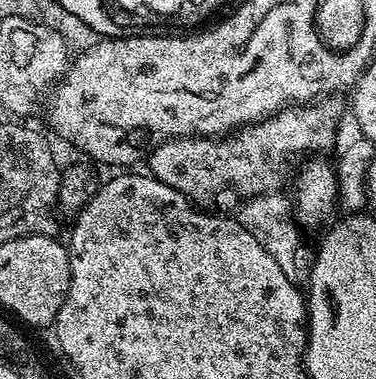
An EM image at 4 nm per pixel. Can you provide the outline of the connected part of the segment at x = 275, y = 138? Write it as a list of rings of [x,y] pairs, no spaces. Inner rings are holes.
[[[320,100],[315,104],[293,104],[285,106],[270,118],[261,122],[252,122],[239,130],[214,138],[170,138],[161,146],[153,146],[147,155],[147,169],[153,178],[162,180],[162,184],[170,184],[178,192],[182,192],[194,204],[201,207],[211,207],[211,202],[219,194],[229,194],[237,200],[245,200],[260,194],[276,192],[281,189],[284,177],[288,174],[288,165],[299,154],[304,156],[324,156],[327,150],[336,142],[336,125],[340,122],[340,106],[336,100]]]

